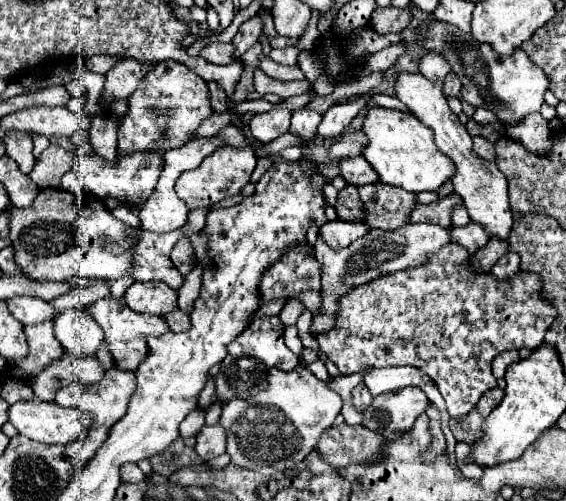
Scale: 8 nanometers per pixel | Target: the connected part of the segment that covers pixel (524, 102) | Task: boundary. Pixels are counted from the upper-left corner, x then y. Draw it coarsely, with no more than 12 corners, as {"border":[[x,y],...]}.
{"border":[[446,22],[416,36],[446,56],[462,98],[504,126],[538,112],[550,86],[522,50],[500,56]]}

